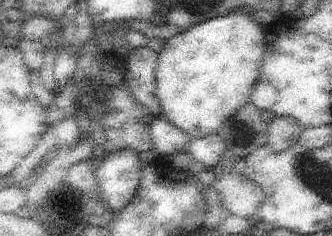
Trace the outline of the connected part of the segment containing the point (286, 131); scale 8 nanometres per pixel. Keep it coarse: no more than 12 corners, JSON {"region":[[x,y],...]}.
{"region":[[293,117],[269,121],[265,145],[283,153],[305,127]]}

